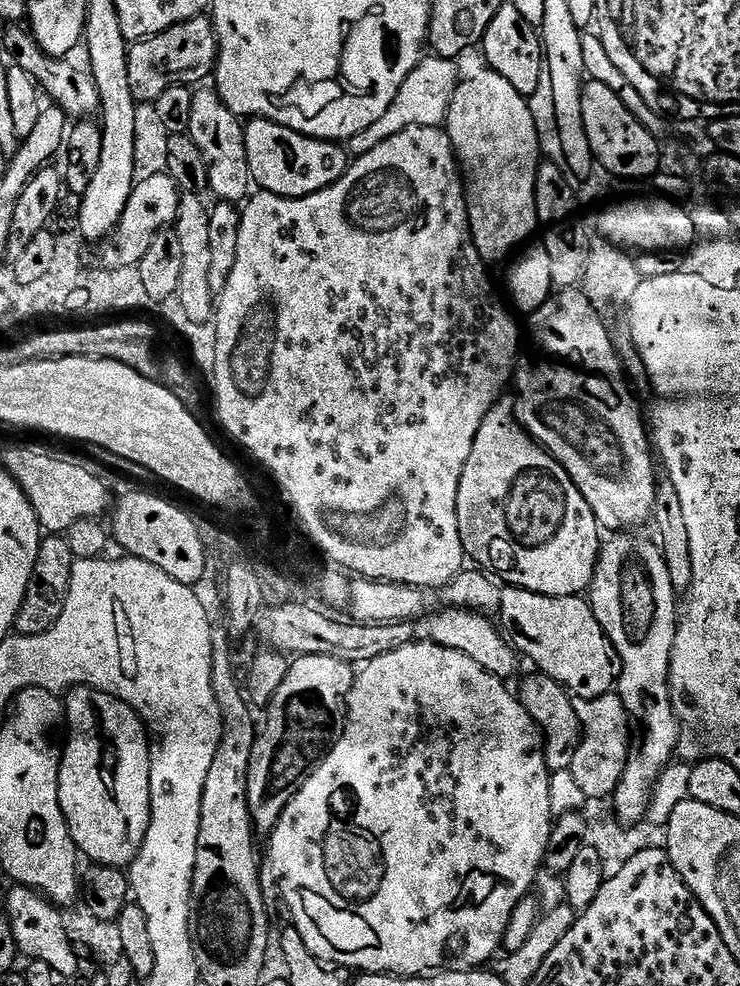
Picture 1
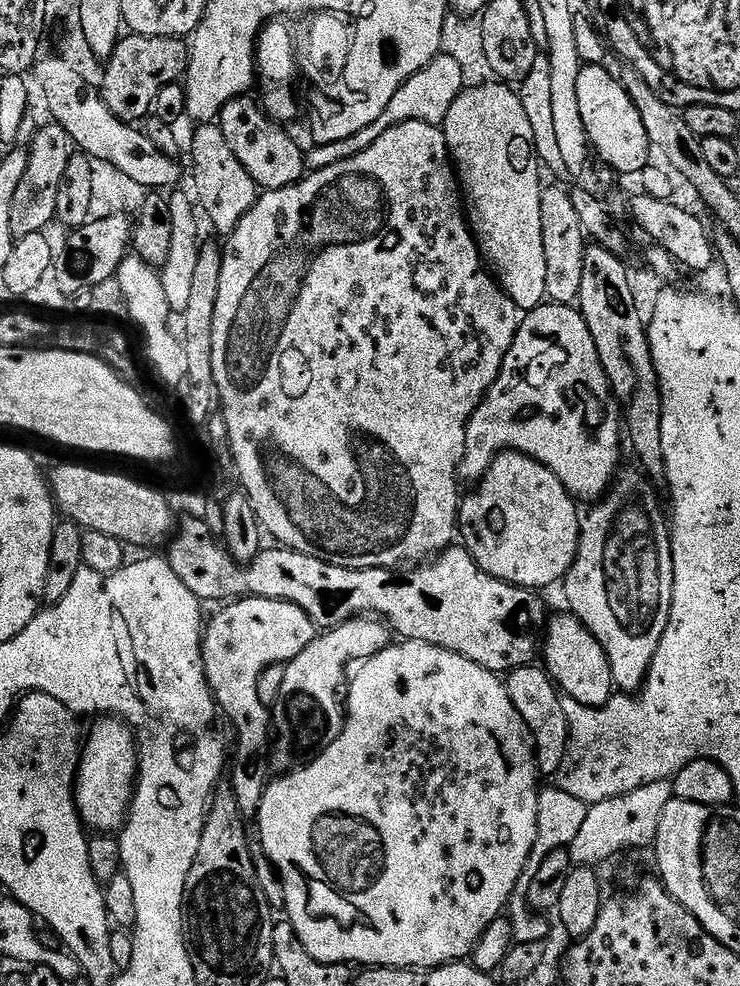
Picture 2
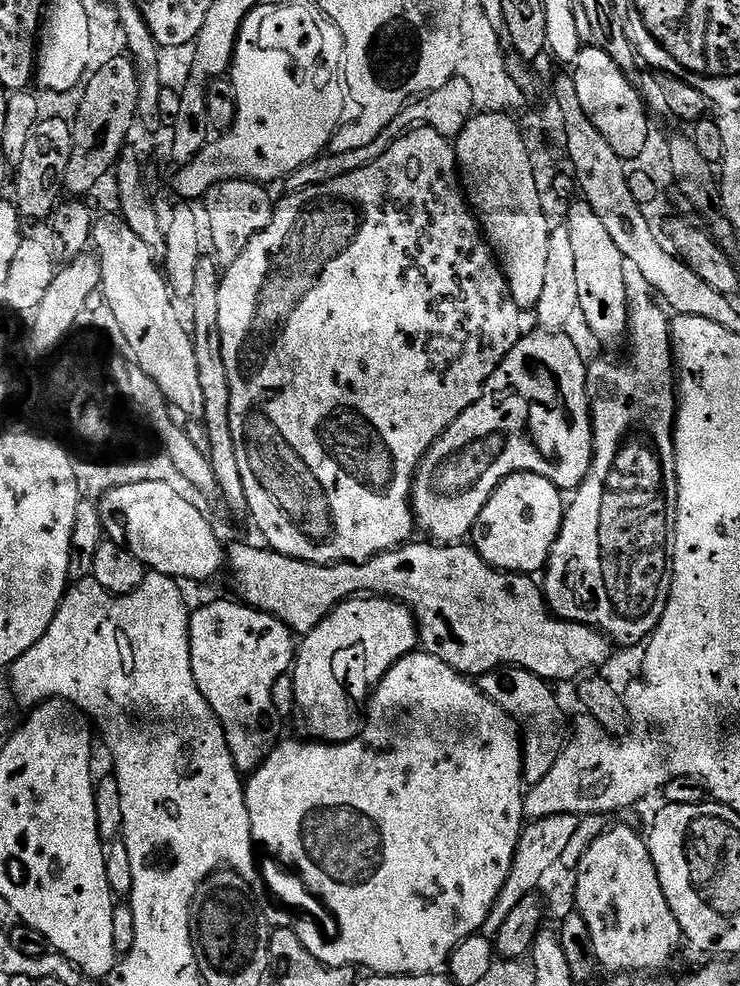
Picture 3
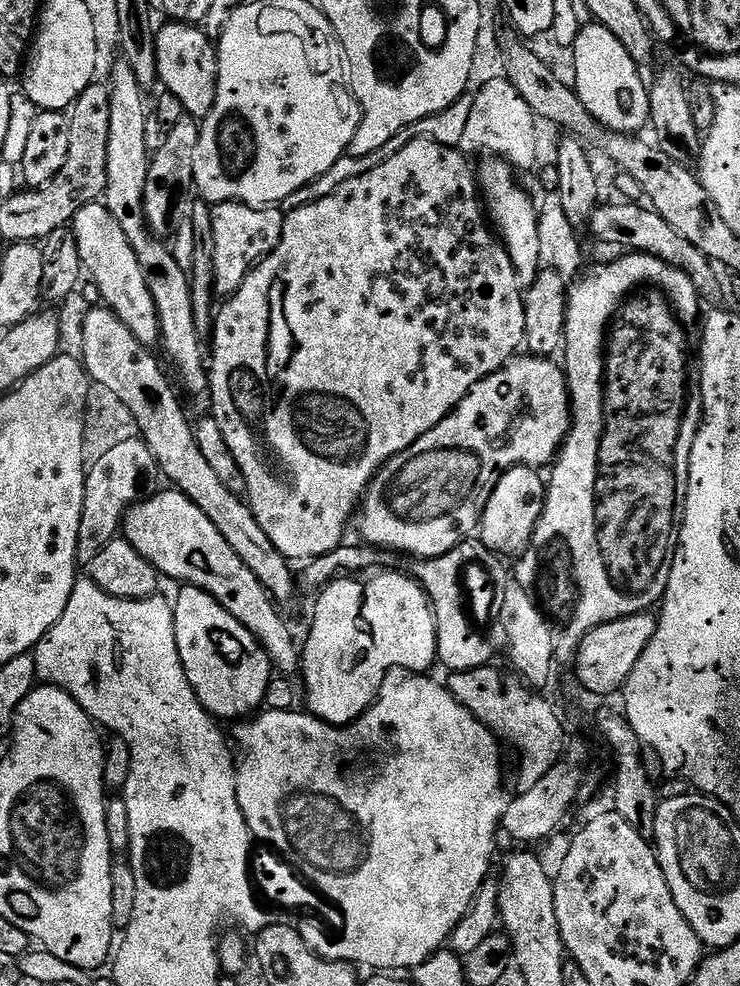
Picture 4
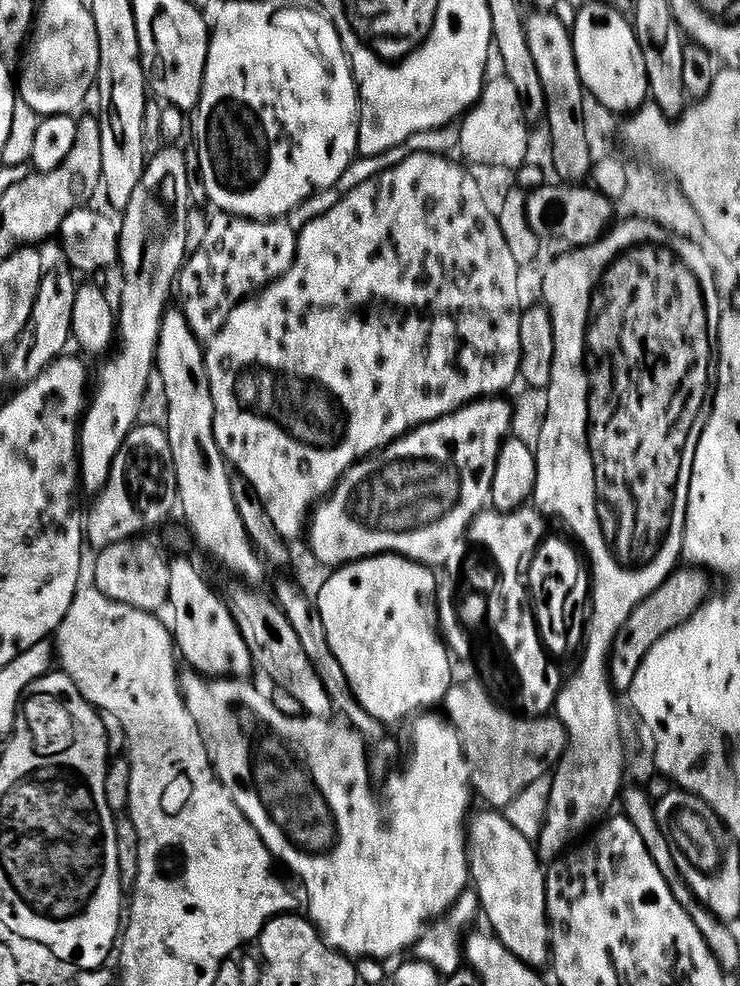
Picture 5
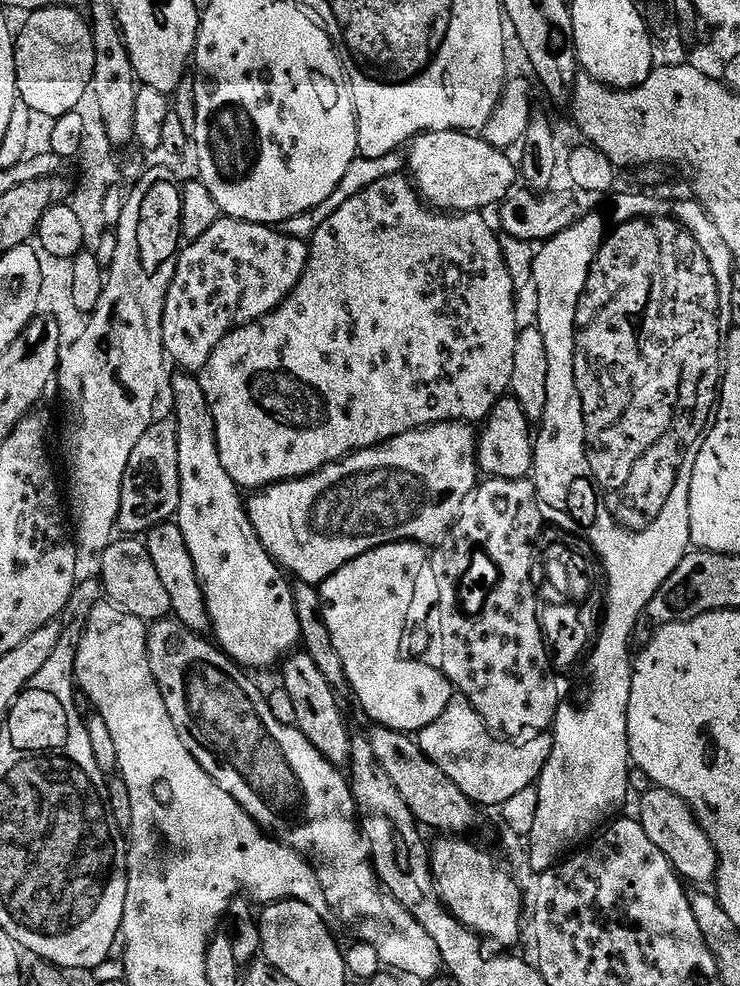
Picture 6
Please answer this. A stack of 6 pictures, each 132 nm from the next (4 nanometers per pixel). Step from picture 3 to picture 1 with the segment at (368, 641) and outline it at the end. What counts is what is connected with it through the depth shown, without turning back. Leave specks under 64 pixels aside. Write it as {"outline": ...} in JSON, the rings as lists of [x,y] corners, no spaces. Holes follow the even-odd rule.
{"outline":[[[298,656],[289,663],[286,682],[282,682],[277,692],[267,704],[262,727],[257,731],[254,750],[250,754],[248,771],[248,805],[252,815],[252,826],[257,837],[271,837],[276,823],[286,810],[286,806],[298,794],[298,790],[308,781],[313,768],[328,755],[328,751],[340,738],[346,723],[346,705],[352,692],[354,668],[349,661],[339,656]]]}

